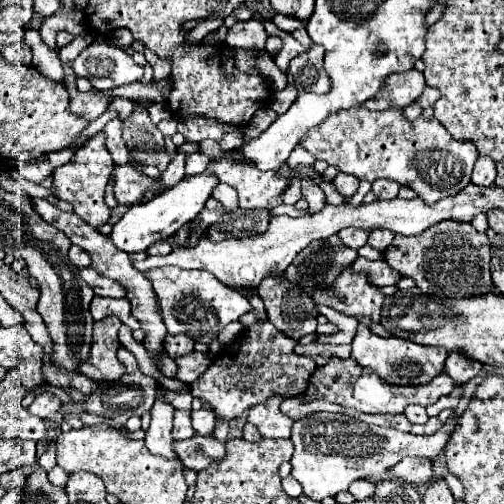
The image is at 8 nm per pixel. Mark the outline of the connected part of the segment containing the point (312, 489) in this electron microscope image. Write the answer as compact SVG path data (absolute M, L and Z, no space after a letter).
M311 413L301 421L293 423L291 441L295 453L291 457L291 475L303 485L303 493L313 501L323 501L325 497L335 497L341 491L347 491L349 485L357 479L379 479L385 469L401 461L403 457L417 455L435 459L443 453L445 445L453 437L459 425L461 413L453 413L443 427L431 437L419 437L413 433L401 433L391 427L367 425L345 413Z

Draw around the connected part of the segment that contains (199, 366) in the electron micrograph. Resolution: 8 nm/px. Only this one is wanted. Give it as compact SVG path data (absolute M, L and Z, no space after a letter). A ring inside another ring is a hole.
M189 353L189 355L183 355L183 357L177 357L175 363L177 363L177 379L179 381L185 381L185 383L193 383L201 373L205 373L209 369L209 365L213 363L215 355L211 353Z

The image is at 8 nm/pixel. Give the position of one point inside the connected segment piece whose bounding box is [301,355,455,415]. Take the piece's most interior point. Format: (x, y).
(343, 381)

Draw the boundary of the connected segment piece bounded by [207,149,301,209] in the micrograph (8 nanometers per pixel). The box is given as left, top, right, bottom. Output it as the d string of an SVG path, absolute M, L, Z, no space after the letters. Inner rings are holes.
M233 149L233 151L223 151L217 159L211 159L207 165L207 173L213 173L221 183L231 185L237 195L239 195L239 207L243 209L271 209L281 203L285 205L295 205L301 199L301 181L297 177L287 179L287 177L277 177L275 173L265 173L259 171L257 165L245 163L243 161L243 151Z

